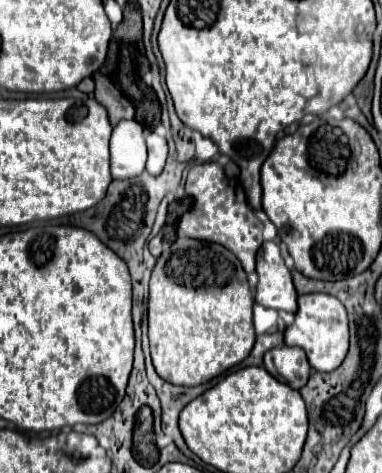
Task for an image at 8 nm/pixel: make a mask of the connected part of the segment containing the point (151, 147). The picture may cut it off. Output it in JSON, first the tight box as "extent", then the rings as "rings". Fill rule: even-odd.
{"extent":[146,133,168,175],"rings":[[[148,133],[146,135],[146,145],[148,145],[148,161],[146,161],[146,171],[150,175],[158,175],[164,169],[164,161],[168,157],[168,145],[166,137],[158,133]]]}

